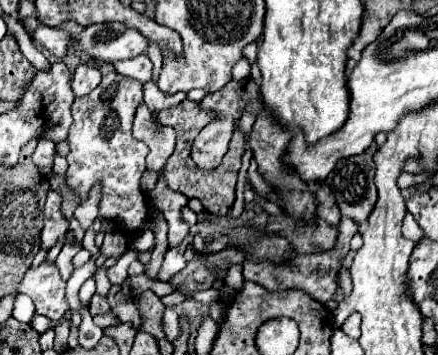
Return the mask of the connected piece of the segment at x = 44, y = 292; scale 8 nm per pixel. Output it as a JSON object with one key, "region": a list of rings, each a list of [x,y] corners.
{"region":[[[43,262],[41,266],[27,270],[17,292],[27,294],[35,302],[37,314],[51,320],[61,320],[69,310],[69,304],[65,302],[65,282],[55,264]]]}

